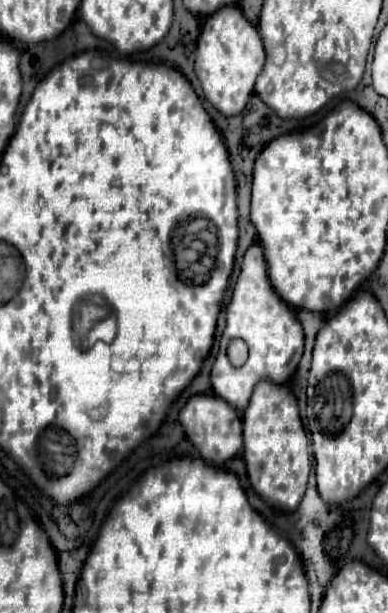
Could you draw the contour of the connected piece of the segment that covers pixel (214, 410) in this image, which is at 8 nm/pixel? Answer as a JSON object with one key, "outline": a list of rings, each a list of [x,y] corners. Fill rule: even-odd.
{"outline":[[[214,394],[192,396],[186,406],[180,410],[180,424],[186,430],[188,440],[198,448],[202,460],[212,466],[220,466],[226,460],[234,458],[242,448],[242,420],[240,414],[230,408],[224,400],[218,400]]]}

